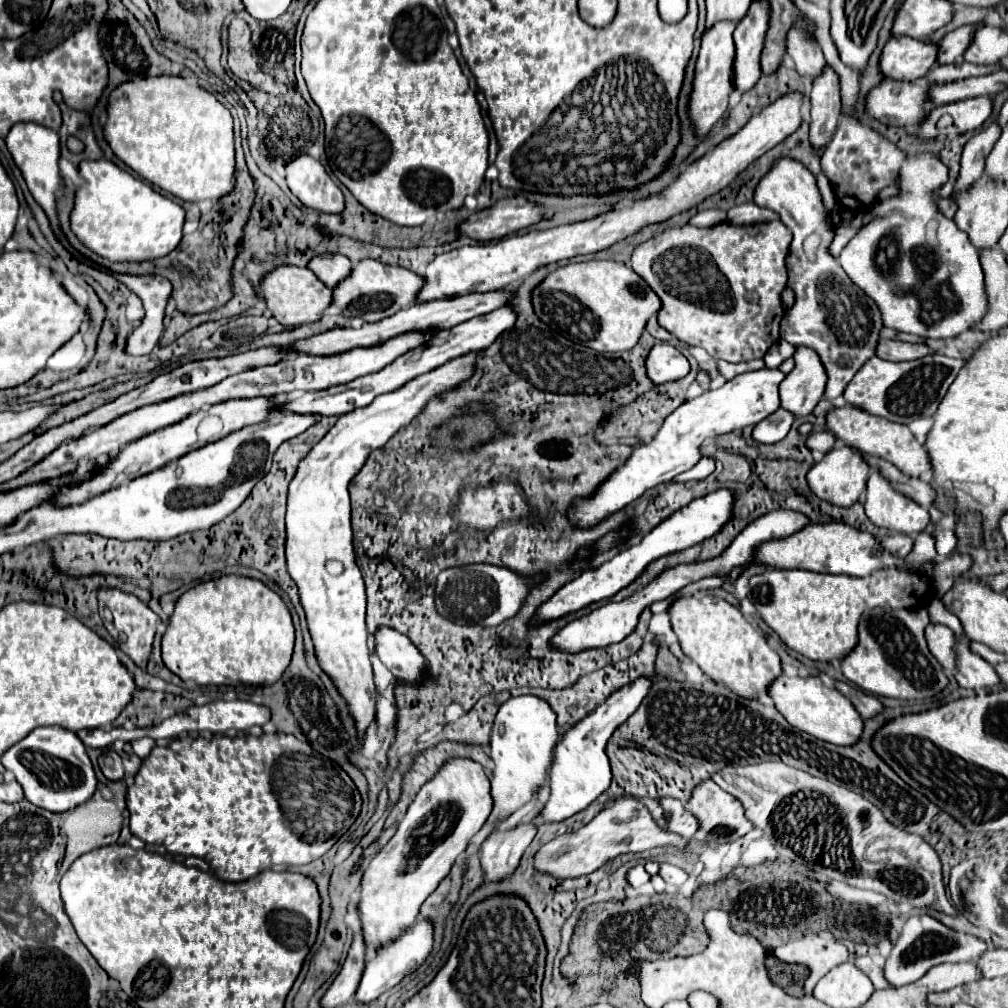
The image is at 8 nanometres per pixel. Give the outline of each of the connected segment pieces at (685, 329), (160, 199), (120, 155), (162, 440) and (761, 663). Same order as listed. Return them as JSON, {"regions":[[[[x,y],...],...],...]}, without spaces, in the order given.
{"regions":[[[[780,220],[752,226],[734,226],[722,222],[712,228],[696,228],[686,224],[682,228],[668,228],[662,234],[638,244],[632,252],[630,266],[658,294],[662,306],[656,318],[662,328],[684,344],[704,348],[716,360],[744,362],[762,358],[766,350],[780,338],[778,326],[784,316],[780,294],[788,280],[786,254],[790,242],[792,234]]],[[[106,158],[82,160],[78,172],[84,184],[74,194],[70,228],[88,250],[110,262],[144,262],[162,258],[178,246],[184,224],[182,206]]],[[[148,76],[144,80],[128,80],[108,96],[104,140],[110,144],[118,160],[140,174],[150,184],[188,202],[218,200],[228,194],[234,184],[234,132],[232,116],[212,92],[188,84],[180,76]]],[[[244,398],[244,400],[226,400],[220,404],[214,404],[210,408],[204,408],[200,412],[190,414],[186,420],[166,426],[158,432],[152,432],[148,436],[144,436],[142,440],[136,440],[132,444],[128,444],[126,448],[122,448],[106,466],[104,470],[96,472],[88,482],[72,486],[68,490],[64,490],[58,496],[58,504],[82,504],[84,500],[90,500],[92,496],[106,492],[108,488],[116,488],[128,480],[134,480],[136,476],[144,476],[148,472],[154,472],[158,468],[162,468],[164,464],[168,464],[168,460],[178,460],[180,456],[184,456],[184,452],[192,452],[192,448],[202,448],[204,444],[210,444],[214,440],[224,438],[226,434],[240,430],[244,426],[250,424],[258,424],[262,420],[266,420],[266,416],[272,412],[272,408],[278,406],[278,402],[274,398]]],[[[678,596],[670,604],[672,630],[688,658],[712,678],[722,680],[726,688],[744,698],[754,698],[756,692],[766,692],[774,678],[782,674],[780,656],[768,646],[766,638],[756,632],[750,622],[722,598],[716,596]]]]}

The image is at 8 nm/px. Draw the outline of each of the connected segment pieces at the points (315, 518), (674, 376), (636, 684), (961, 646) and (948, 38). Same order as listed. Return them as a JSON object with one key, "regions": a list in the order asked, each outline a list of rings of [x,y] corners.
{"regions":[[[[476,352],[464,354],[460,358],[454,358],[436,370],[422,374],[404,388],[398,388],[396,392],[378,396],[372,404],[364,408],[356,408],[350,414],[342,414],[334,428],[308,452],[308,456],[300,462],[296,476],[290,482],[288,490],[288,512],[286,512],[286,562],[288,572],[292,580],[298,586],[300,604],[306,612],[308,630],[314,642],[316,658],[320,668],[330,676],[332,684],[340,692],[340,696],[346,700],[350,716],[354,720],[358,740],[366,736],[366,730],[374,722],[376,716],[376,686],[372,680],[372,662],[370,662],[370,648],[368,648],[368,630],[366,630],[366,594],[364,594],[364,580],[360,574],[360,568],[354,558],[354,546],[352,546],[352,530],[350,530],[350,498],[348,498],[348,484],[350,480],[360,472],[364,466],[368,454],[376,448],[382,448],[402,426],[410,424],[412,418],[424,410],[424,404],[436,396],[438,392],[450,390],[458,386],[458,382],[472,376],[476,366]]],[[[658,342],[646,356],[646,374],[654,384],[662,384],[668,380],[678,380],[686,376],[690,364],[686,356],[682,356],[672,344]]],[[[640,676],[632,684],[626,684],[624,688],[616,690],[604,704],[600,704],[592,714],[588,714],[582,722],[578,722],[574,728],[570,728],[564,734],[564,738],[558,742],[556,752],[554,752],[556,762],[550,768],[552,792],[550,792],[548,804],[546,804],[544,812],[542,812],[544,822],[566,820],[566,818],[574,816],[576,812],[588,808],[604,790],[608,790],[612,774],[610,774],[608,756],[604,752],[606,742],[610,740],[612,732],[622,722],[626,722],[632,712],[636,712],[636,708],[644,700],[644,696],[648,696],[652,684],[654,684],[652,678]]],[[[956,636],[956,680],[962,688],[990,688],[1000,680],[996,670],[980,656],[968,650],[970,640],[966,636]]],[[[970,24],[970,26],[962,26],[962,28],[956,28],[954,32],[946,34],[938,46],[940,46],[940,52],[938,52],[938,64],[950,64],[954,62],[958,56],[962,56],[966,52],[966,48],[970,46],[972,42],[972,36],[974,36],[974,30],[976,30],[978,24]]]]}

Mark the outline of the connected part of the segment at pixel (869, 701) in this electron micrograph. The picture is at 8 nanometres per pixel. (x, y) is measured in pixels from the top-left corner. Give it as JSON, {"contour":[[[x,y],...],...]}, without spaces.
{"contour":[[[834,680],[834,686],[836,686],[838,692],[842,692],[842,694],[854,704],[854,708],[858,710],[858,714],[860,714],[862,718],[872,718],[874,714],[878,714],[878,712],[882,710],[882,704],[878,702],[876,696],[866,694],[866,692],[862,692],[860,688],[850,686],[850,684],[846,684],[846,682],[840,682],[840,680]]]}

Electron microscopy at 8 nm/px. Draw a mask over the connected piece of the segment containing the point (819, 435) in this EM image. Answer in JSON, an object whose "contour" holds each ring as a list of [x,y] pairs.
{"contour":[[[818,430],[818,432],[812,432],[810,436],[808,436],[808,442],[806,442],[806,446],[810,448],[810,450],[820,450],[820,452],[830,452],[830,448],[834,448],[834,436],[830,434],[830,432],[826,432],[826,430]]]}

